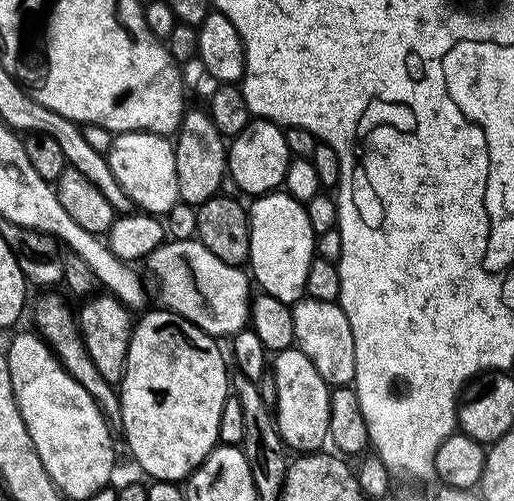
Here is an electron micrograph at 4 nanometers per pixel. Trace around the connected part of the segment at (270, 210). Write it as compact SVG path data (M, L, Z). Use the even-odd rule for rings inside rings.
M283 189L255 196L251 203L247 208L250 229L247 266L251 278L263 294L295 305L305 298L306 273L310 273L312 260L318 255L318 237L314 229L310 229L310 217L306 217L304 204L290 197Z

